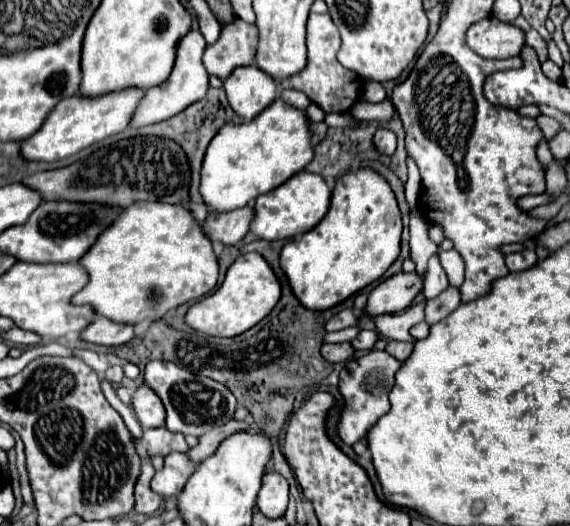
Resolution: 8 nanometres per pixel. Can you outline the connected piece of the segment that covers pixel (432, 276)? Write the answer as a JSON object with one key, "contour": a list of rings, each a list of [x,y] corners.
{"contour":[[[432,256],[430,264],[428,264],[428,272],[426,272],[426,282],[424,282],[424,298],[426,300],[436,298],[446,288],[448,288],[446,272],[442,270],[442,266],[438,262],[438,256]]]}

